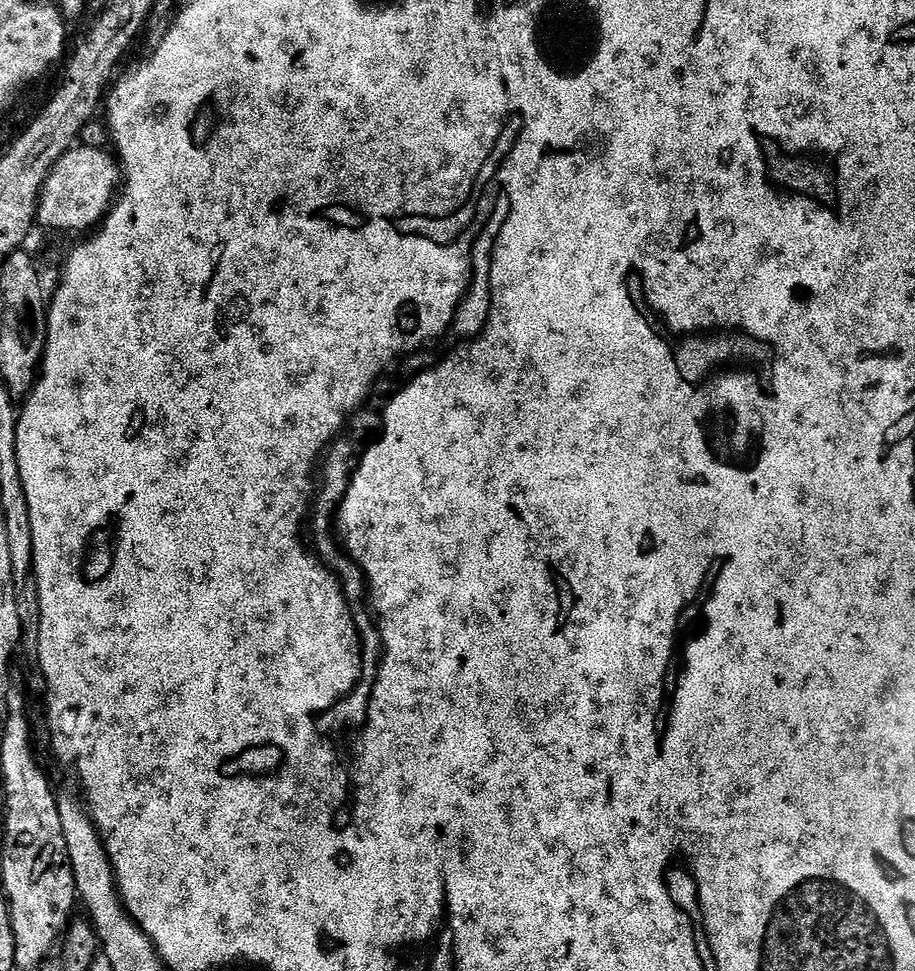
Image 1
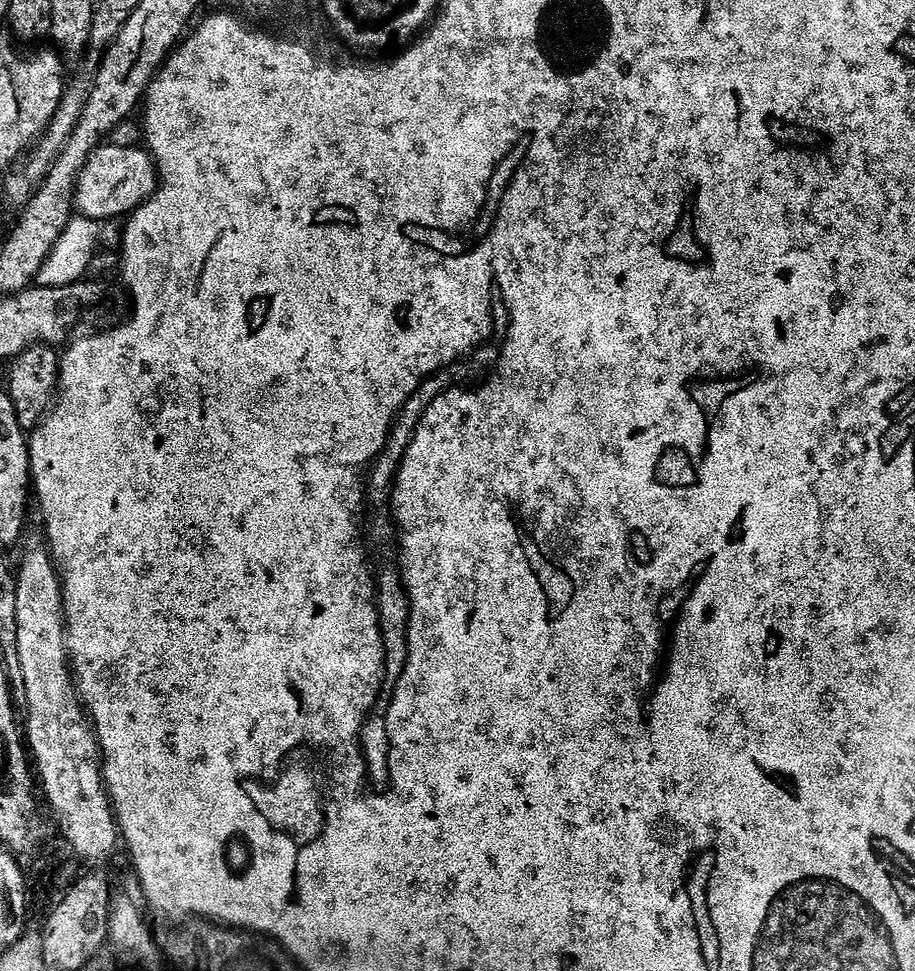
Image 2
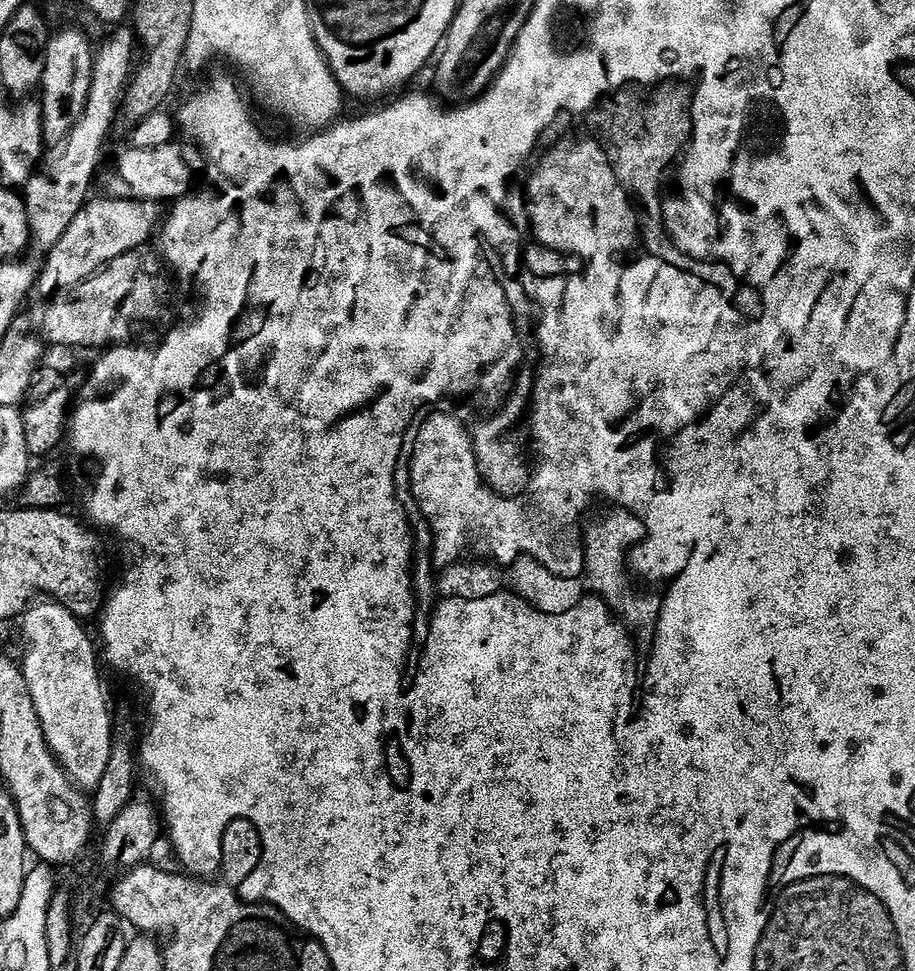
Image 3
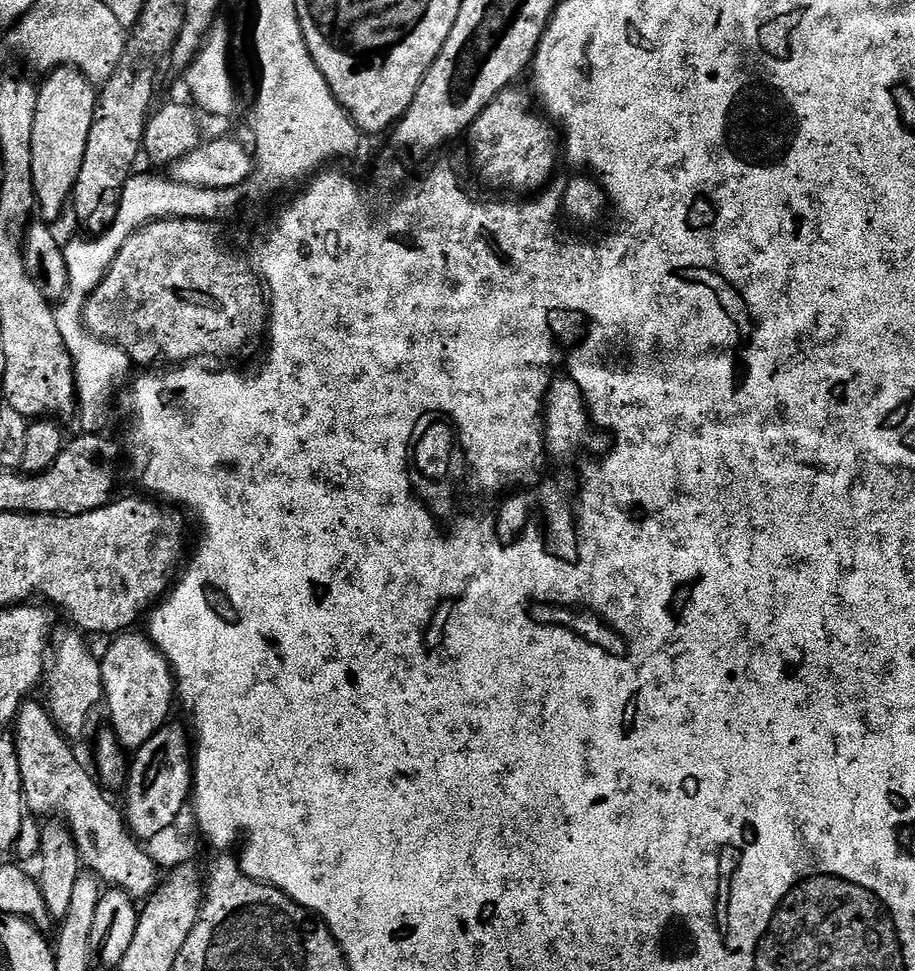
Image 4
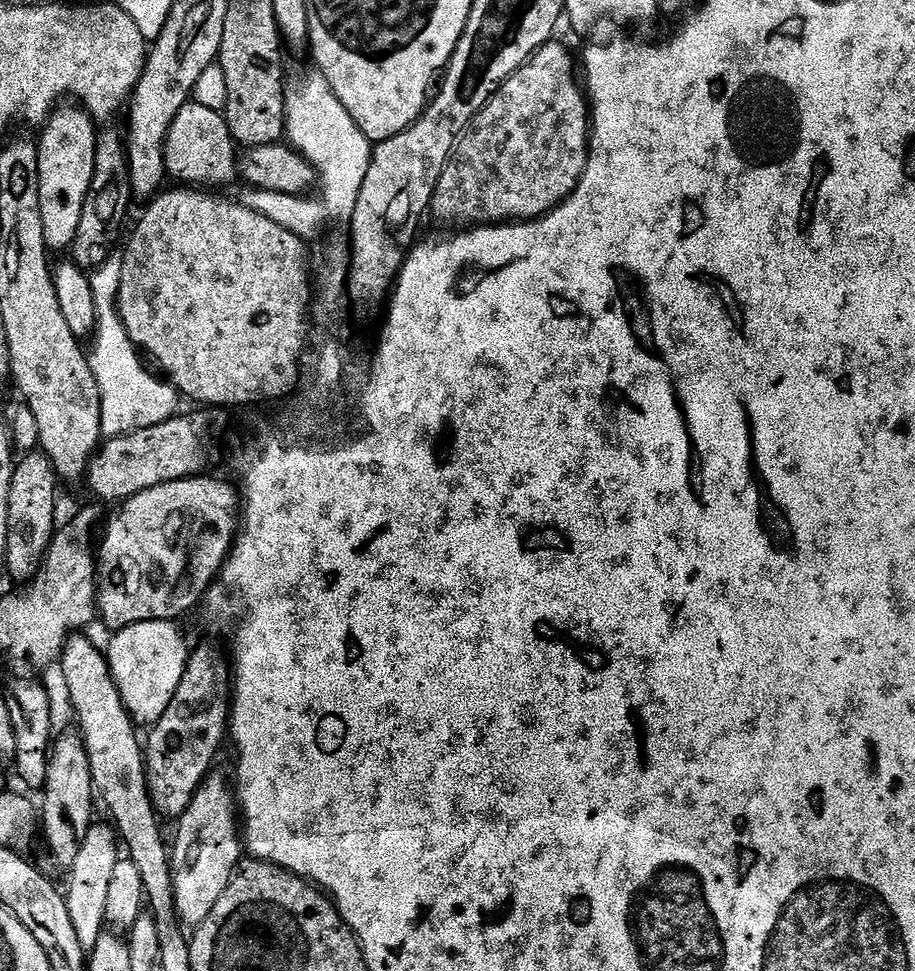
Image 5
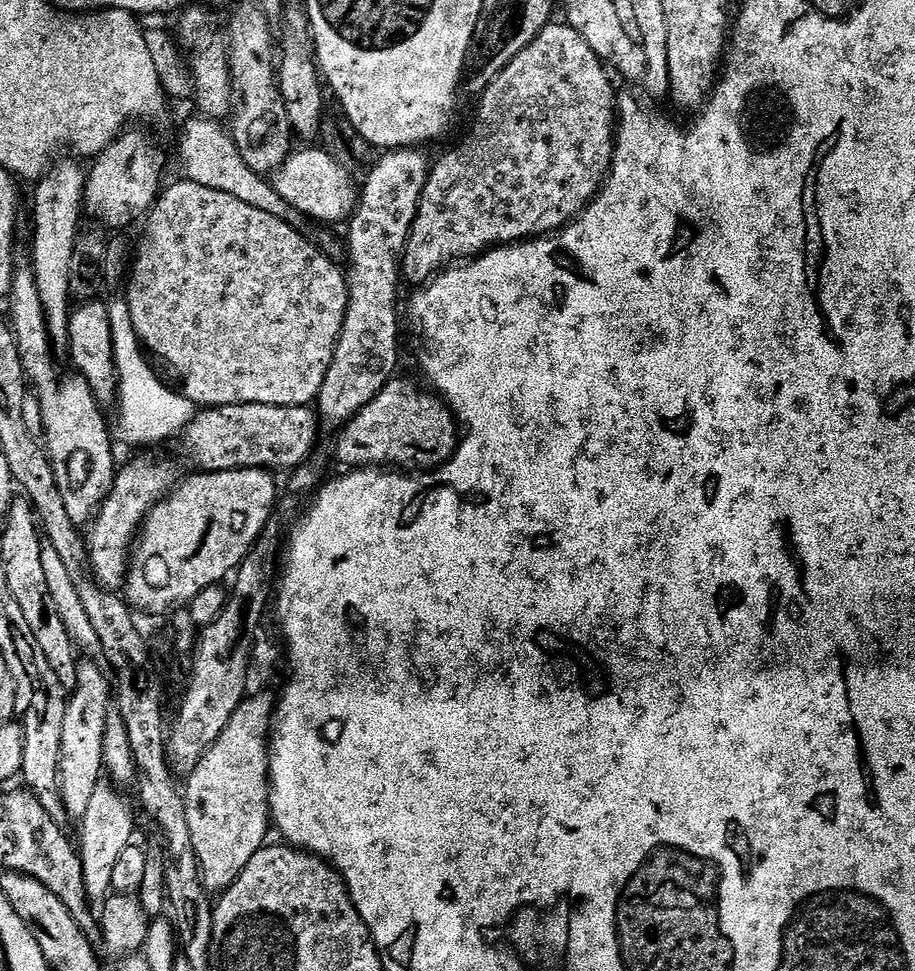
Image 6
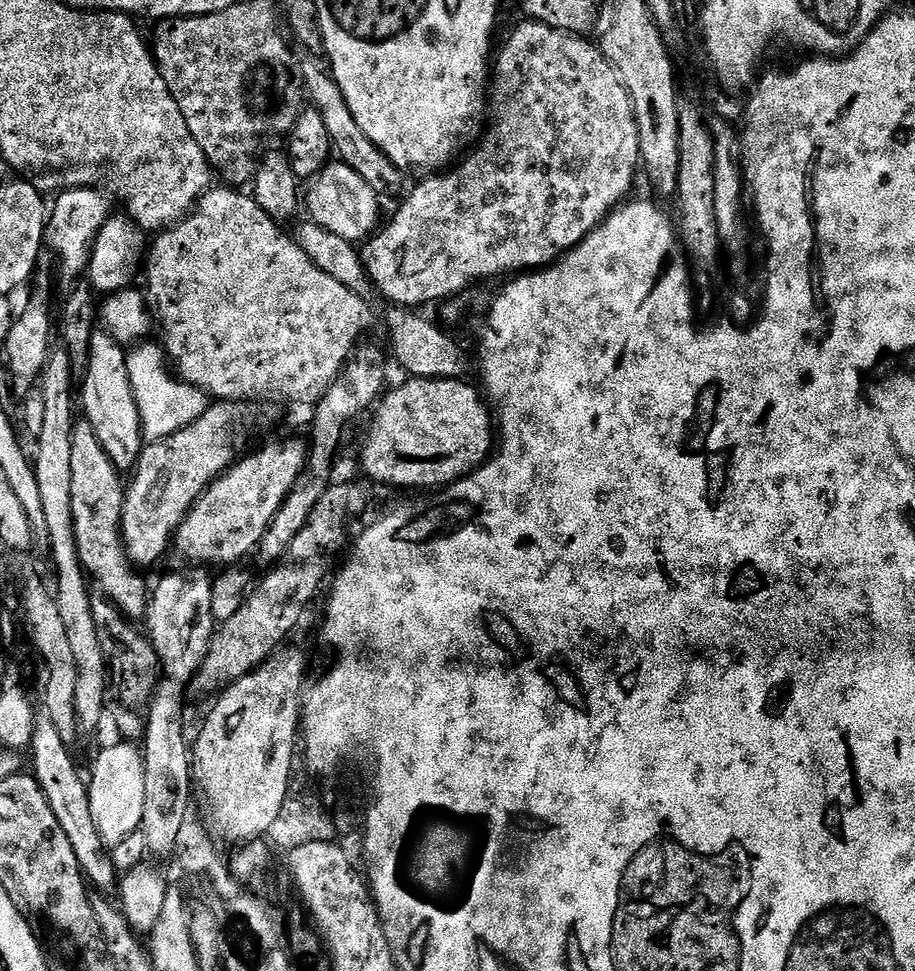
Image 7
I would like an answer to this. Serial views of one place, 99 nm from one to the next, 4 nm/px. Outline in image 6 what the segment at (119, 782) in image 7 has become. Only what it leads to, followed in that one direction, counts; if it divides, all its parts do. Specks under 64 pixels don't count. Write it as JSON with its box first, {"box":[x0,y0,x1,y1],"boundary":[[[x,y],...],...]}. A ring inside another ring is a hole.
{"box":[78,782,133,902],"boundary":[[[101,782],[94,790],[93,797],[90,798],[89,809],[80,821],[80,844],[78,840],[78,851],[82,862],[82,874],[84,875],[84,889],[89,901],[100,902],[112,892],[112,879],[114,878],[114,862],[118,862],[118,857],[126,846],[133,843],[132,836],[132,812],[128,809],[128,804],[116,792],[117,789],[106,782]]]}

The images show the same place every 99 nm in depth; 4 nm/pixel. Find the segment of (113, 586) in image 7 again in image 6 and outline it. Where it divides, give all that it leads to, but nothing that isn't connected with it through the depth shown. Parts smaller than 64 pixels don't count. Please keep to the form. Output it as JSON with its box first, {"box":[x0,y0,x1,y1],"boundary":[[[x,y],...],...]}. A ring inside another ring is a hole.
{"box":[11,267,118,526],"boundary":[[[21,267],[15,273],[11,300],[12,331],[16,333],[27,383],[42,406],[42,440],[47,447],[49,458],[52,459],[52,469],[56,475],[58,490],[62,490],[66,514],[70,514],[77,526],[91,525],[106,502],[118,471],[116,456],[112,453],[114,436],[110,431],[110,420],[104,417],[105,409],[94,398],[86,378],[79,374],[63,376],[56,369],[52,339],[48,336],[42,300],[38,298],[38,282],[34,280],[31,267]]]}

